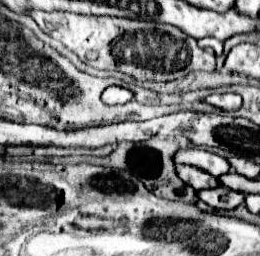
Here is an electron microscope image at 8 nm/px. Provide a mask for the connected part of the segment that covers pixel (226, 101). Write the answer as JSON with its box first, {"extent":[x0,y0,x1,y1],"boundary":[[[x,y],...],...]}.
{"extent":[203,93,241,111],"boundary":[[[235,93],[207,95],[203,101],[209,103],[209,105],[213,105],[213,107],[219,107],[219,109],[223,109],[223,111],[233,111],[233,109],[239,109],[239,107],[241,107],[241,97],[235,95]]]}

